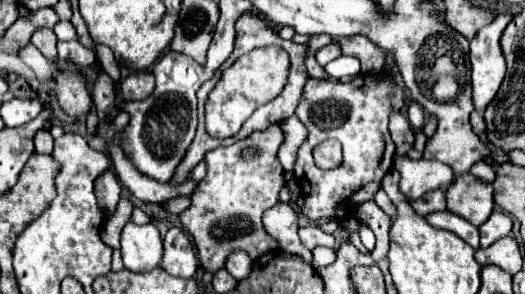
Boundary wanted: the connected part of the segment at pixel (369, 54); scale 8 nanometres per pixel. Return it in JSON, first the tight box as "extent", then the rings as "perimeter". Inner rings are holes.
{"extent":[337,38,385,72],"perimeter":[[[353,38],[353,40],[337,40],[343,48],[343,54],[357,56],[361,60],[361,72],[375,72],[377,68],[383,68],[385,54],[371,44],[367,38]]]}

